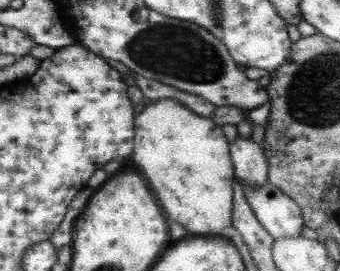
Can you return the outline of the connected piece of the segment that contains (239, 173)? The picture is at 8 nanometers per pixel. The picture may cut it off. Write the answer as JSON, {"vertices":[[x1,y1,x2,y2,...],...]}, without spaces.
{"vertices":[[236,136,228,144,234,177,248,186,262,186,267,182,267,162,259,145,243,136]]}

